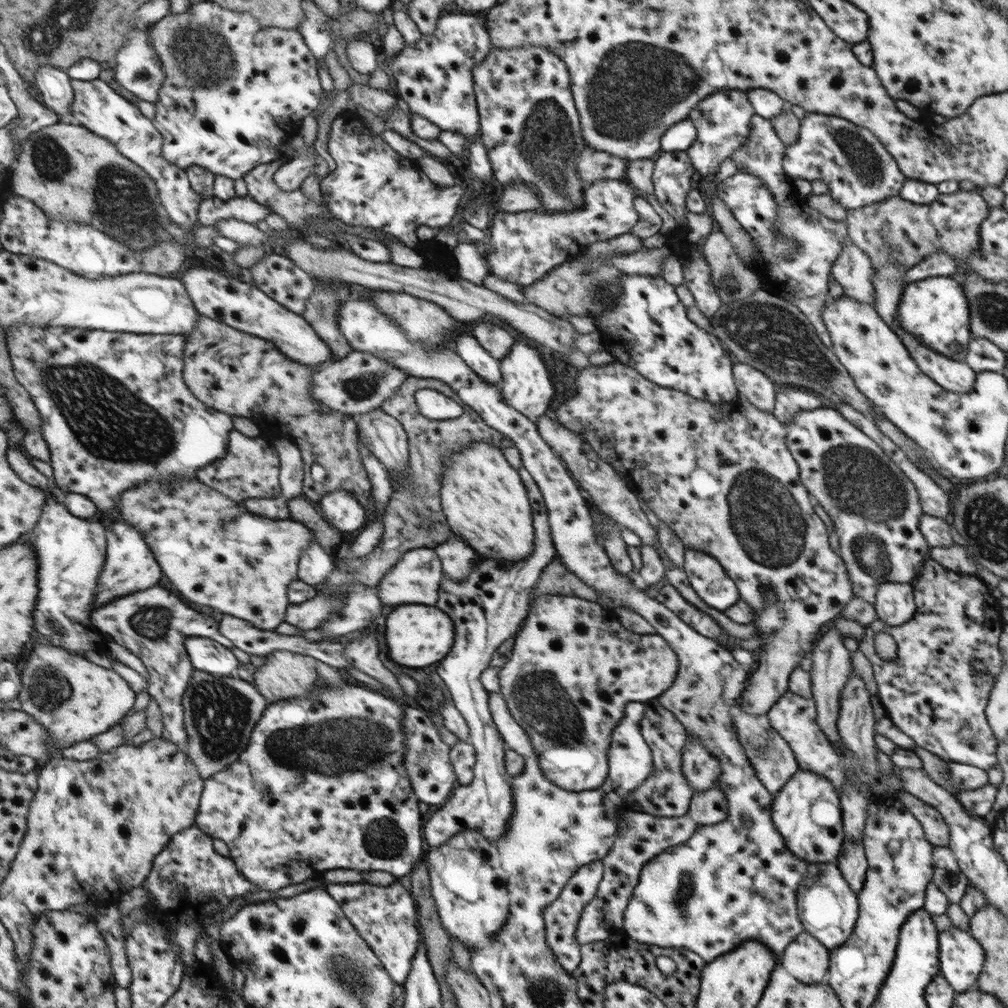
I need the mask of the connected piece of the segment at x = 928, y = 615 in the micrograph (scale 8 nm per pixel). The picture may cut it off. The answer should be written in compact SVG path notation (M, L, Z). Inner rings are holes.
M931 557L927 559L922 572L920 572L919 576L916 576L911 585L917 606L913 618L910 618L910 621L904 622L904 624L900 626L889 626L886 622L877 619L866 627L864 638L859 642L859 650L872 661L874 678L876 684L878 684L878 694L876 694L876 697L880 700L888 718L892 719L892 723L894 723L898 729L910 736L918 747L925 748L928 752L935 754L935 756L938 756L946 763L963 763L964 765L976 766L984 770L992 770L992 768L1000 767L1000 738L996 736L996 734L992 734L992 730L990 730L990 722L986 715L986 708L990 700L991 690L994 688L1004 664L1003 652L998 650L998 636L1000 636L1000 632L1003 632L1002 626L1004 626L1005 622L1002 620L1002 612L1000 612L1002 608L1000 608L1000 606L994 606L996 602L994 602L990 590L988 590L978 578L974 578L974 576L964 576L964 573L956 574L956 571L951 571ZM878 632L885 632L894 637L896 645L898 645L896 660L882 660L882 658L878 656L874 642L874 637L876 637ZM974 660L982 660L984 666L986 666L986 672L976 670L972 665Z

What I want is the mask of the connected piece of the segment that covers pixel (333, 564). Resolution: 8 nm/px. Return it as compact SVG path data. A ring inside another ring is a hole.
M315 541L303 555L299 578L312 586L318 586L332 575L332 571L336 569L337 565L338 562L325 555L325 549Z

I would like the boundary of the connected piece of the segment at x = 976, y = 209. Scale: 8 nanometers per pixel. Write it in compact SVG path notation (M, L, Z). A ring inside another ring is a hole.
M958 189L952 194L939 193L934 202L925 205L910 202L902 196L874 202L858 210L848 210L844 223L847 226L848 238L868 254L868 258L872 260L873 270L880 270L882 266L890 266L890 264L900 266L900 270L906 270L936 252L946 252L946 254L952 254L952 258L966 262L972 256L972 252L980 250L980 224L988 218L988 212L990 212L990 206L978 190Z

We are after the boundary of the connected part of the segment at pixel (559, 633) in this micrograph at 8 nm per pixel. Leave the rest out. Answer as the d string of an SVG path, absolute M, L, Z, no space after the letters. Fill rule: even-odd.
M542 594L536 597L534 602L531 603L526 623L521 626L520 632L516 633L510 659L498 671L501 686L500 693L507 700L511 714L529 732L532 746L534 746L534 750L539 752L538 758L544 775L552 782L556 782L556 786L563 787L564 790L582 792L583 790L598 789L600 785L604 784L609 775L610 762L608 762L608 755L611 748L611 734L623 717L626 702L636 702L638 700L646 702L650 698L656 698L656 696L666 693L678 679L679 657L675 653L675 649L667 642L667 639L663 636L656 636L656 633L654 633L654 636L652 634L642 636L642 634L626 631L620 625L620 622L610 620L613 613L608 612L608 609L598 602L595 603L574 595Z

